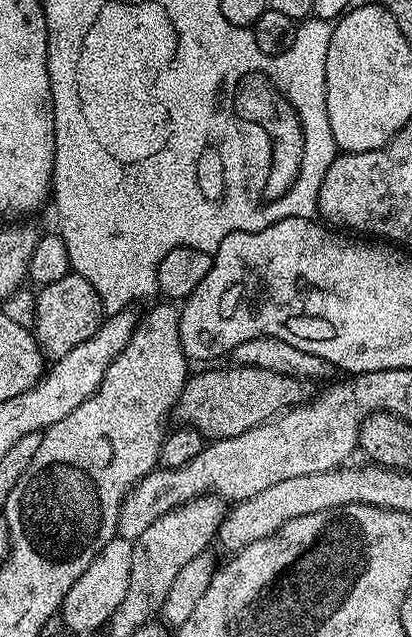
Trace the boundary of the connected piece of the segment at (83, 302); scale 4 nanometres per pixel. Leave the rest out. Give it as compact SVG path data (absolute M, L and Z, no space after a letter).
M71 273L60 277L60 281L52 281L52 285L37 292L36 298L38 304L32 334L51 360L64 357L64 353L72 353L76 345L91 339L104 321L102 302L96 289L92 289L92 285L79 275Z

